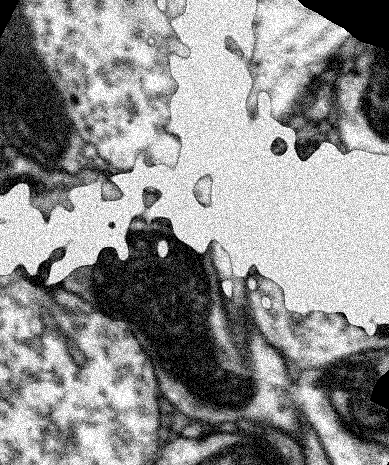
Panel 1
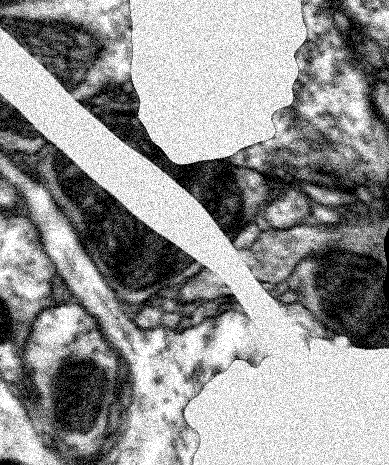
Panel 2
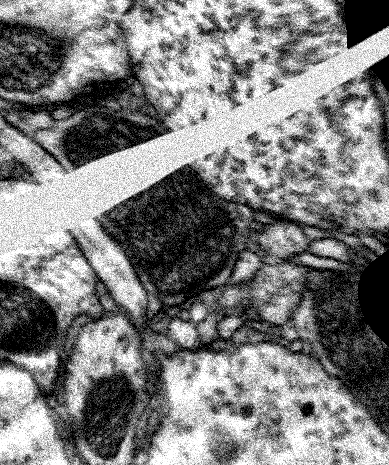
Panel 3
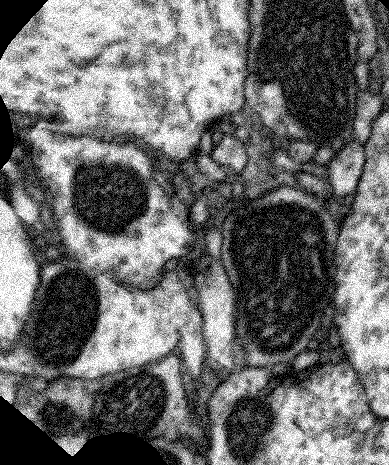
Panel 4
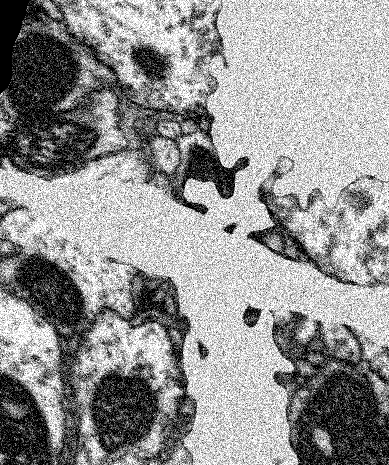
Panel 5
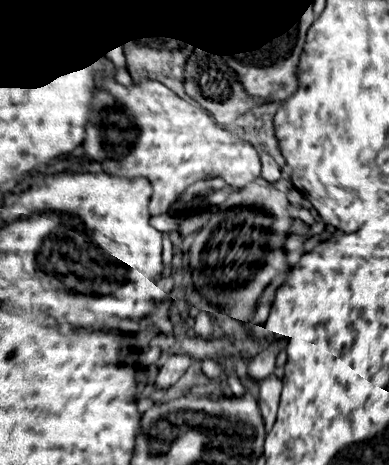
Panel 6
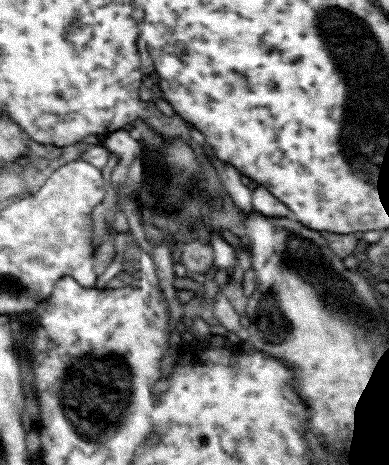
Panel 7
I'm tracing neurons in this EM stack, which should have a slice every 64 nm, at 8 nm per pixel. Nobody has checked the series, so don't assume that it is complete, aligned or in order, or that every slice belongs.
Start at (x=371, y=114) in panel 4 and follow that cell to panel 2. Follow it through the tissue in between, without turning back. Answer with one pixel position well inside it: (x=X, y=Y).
(x=323, y=215)

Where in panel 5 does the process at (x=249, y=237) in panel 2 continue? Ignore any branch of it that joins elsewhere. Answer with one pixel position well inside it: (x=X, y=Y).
(x=307, y=328)

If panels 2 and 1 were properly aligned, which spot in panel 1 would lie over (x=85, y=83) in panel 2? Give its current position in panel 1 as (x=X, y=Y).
(x=225, y=449)

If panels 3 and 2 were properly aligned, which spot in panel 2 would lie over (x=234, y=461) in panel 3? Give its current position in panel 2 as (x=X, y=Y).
(x=193, y=441)

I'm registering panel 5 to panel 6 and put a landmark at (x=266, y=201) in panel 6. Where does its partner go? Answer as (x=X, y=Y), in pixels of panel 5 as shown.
(x=197, y=158)

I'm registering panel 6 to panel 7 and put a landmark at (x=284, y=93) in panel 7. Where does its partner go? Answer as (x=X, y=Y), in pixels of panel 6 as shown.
(x=344, y=353)

